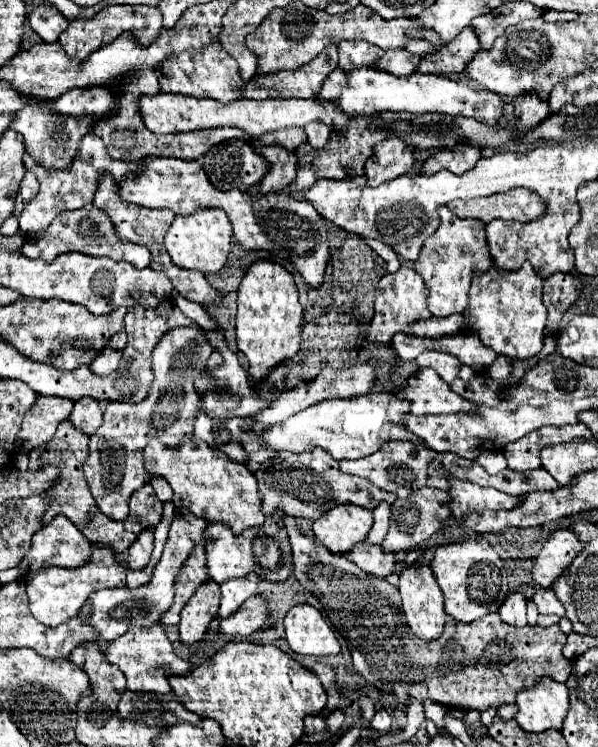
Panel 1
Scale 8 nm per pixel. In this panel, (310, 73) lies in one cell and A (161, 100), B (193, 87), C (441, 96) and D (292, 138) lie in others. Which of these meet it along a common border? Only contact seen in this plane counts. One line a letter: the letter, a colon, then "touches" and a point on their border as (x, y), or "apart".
A: touches (278, 98)
B: touches (240, 88)
C: touches (324, 80)
D: apart

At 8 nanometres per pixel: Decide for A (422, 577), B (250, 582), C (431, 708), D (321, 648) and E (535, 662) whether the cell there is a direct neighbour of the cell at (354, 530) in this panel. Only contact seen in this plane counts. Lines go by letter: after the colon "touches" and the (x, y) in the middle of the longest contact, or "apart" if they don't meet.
A: apart
B: apart
C: apart
D: apart
E: touches (328, 548)

